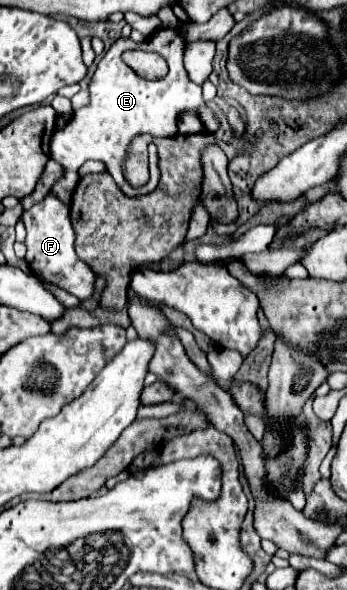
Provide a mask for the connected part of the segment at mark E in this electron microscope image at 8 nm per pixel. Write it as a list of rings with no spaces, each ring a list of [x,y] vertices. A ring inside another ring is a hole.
[[[160,28],[154,38],[146,42],[132,42],[130,38],[118,38],[110,46],[110,50],[104,54],[104,58],[98,62],[98,68],[90,80],[90,102],[88,106],[74,110],[72,120],[58,132],[54,132],[52,142],[50,142],[50,156],[64,168],[64,176],[52,186],[52,194],[60,198],[64,204],[70,204],[72,192],[78,184],[78,170],[86,160],[100,160],[106,164],[106,170],[112,174],[114,182],[126,196],[140,196],[148,194],[156,188],[158,184],[158,158],[156,158],[156,146],[148,144],[148,154],[150,154],[150,180],[146,186],[132,188],[124,176],[122,176],[122,162],[126,158],[126,150],[130,140],[136,134],[150,134],[152,138],[156,136],[174,136],[178,132],[178,116],[186,110],[194,110],[198,118],[204,124],[204,130],[214,134],[220,128],[220,122],[212,114],[212,110],[206,106],[202,100],[202,88],[194,84],[184,68],[184,48],[186,42],[182,38],[182,32],[178,28]],[[132,48],[142,48],[148,52],[156,52],[167,62],[169,71],[160,80],[146,80],[140,78],[130,66],[122,62],[122,52],[132,50]]]

